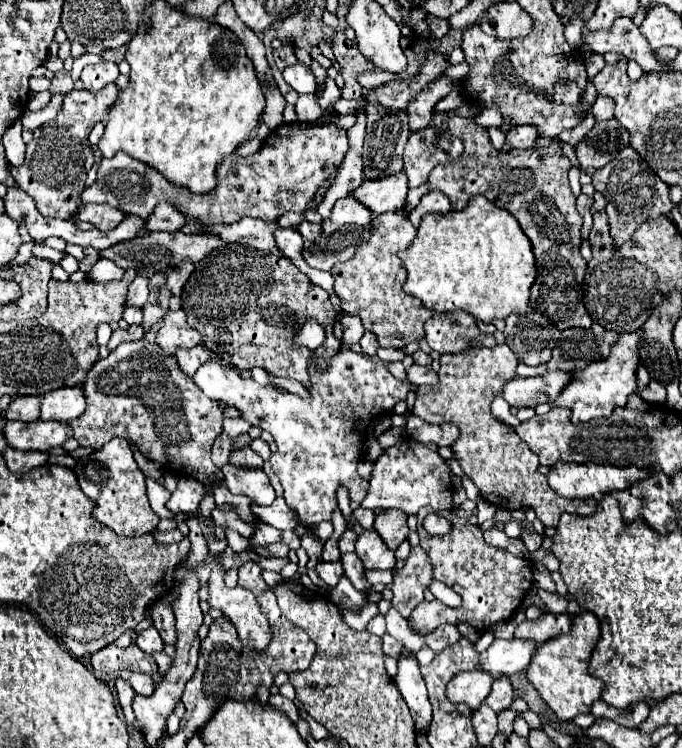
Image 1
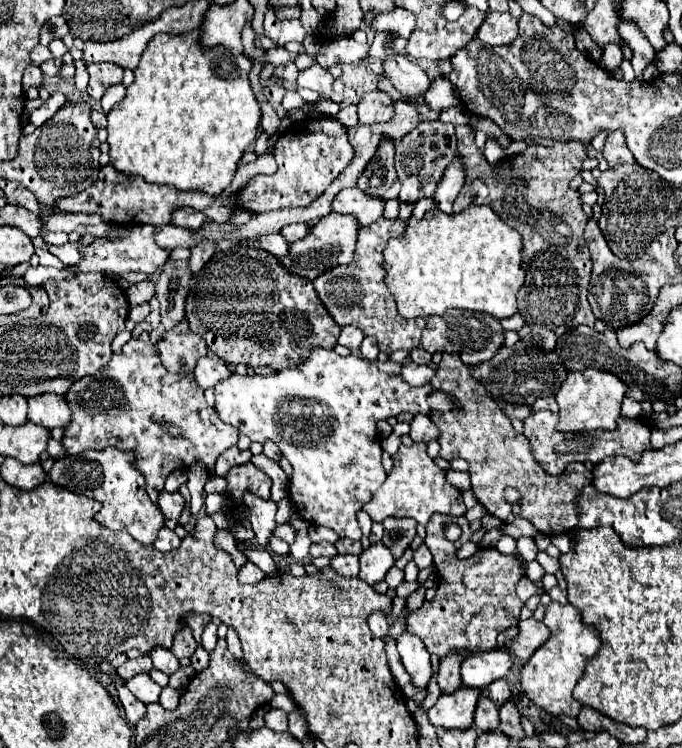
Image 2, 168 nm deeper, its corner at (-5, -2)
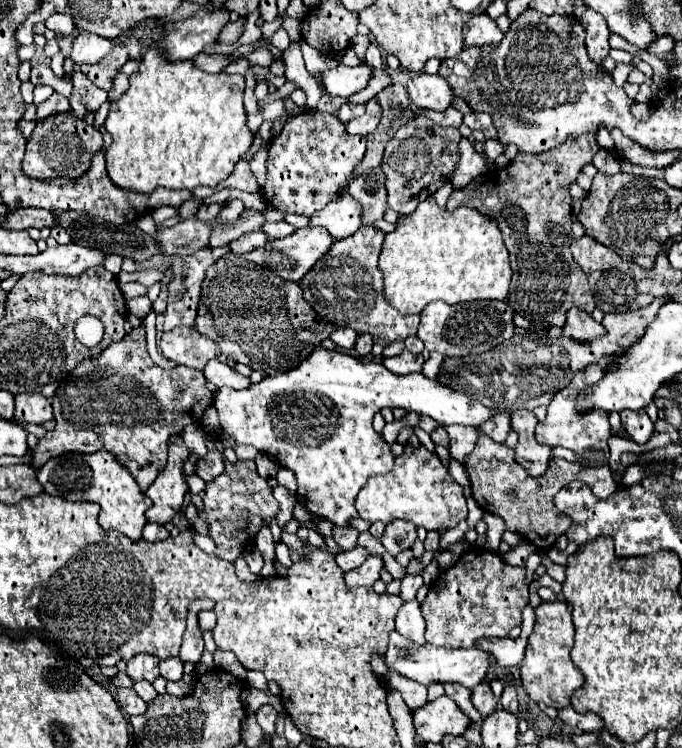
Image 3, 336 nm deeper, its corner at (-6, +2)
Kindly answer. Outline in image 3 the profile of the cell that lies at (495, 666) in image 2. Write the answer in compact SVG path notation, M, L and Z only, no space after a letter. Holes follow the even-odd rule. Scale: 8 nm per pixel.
M396 630L390 634L390 644L388 644L388 652L386 652L386 666L392 670L398 670L400 674L422 682L424 686L428 686L430 682L458 682L466 688L474 688L480 682L486 680L488 668L492 664L492 656L484 654L484 650L480 648L436 648L432 644L424 644L424 646L414 646L412 642L408 642L406 638L402 638Z

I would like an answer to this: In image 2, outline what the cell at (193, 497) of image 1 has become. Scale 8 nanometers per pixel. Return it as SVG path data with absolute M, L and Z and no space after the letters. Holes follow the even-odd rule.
M163 490L163 492L159 494L157 506L163 510L165 520L177 520L179 514L183 512L183 508L185 508L185 500L183 500L183 496L181 496L179 492L169 494L167 490Z

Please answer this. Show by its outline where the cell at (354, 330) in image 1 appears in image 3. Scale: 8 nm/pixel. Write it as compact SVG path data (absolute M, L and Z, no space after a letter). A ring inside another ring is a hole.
M338 328L336 332L330 334L330 338L332 338L332 342L336 342L338 348L342 348L342 350L352 350L352 348L354 348L354 342L356 342L356 338L358 338L358 334L356 334L356 330Z

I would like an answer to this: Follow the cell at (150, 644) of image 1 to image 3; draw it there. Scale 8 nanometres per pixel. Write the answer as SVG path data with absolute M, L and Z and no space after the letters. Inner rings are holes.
M168 658L160 662L160 676L166 680L180 680L184 672L184 662L180 658Z

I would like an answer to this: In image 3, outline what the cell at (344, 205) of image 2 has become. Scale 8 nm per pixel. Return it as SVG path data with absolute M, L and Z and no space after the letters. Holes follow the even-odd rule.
M342 194L340 198L336 198L336 202L328 202L328 206L312 214L310 224L324 226L336 240L342 240L362 226L360 218L362 218L360 202L352 200L350 194Z

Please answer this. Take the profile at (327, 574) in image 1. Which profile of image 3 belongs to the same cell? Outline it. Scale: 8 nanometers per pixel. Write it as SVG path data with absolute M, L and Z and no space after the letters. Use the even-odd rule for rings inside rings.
M356 546L354 550L348 550L348 552L340 552L340 554L336 554L336 564L338 564L344 572L348 572L348 570L358 568L368 556L370 556L370 554L368 554L366 548Z

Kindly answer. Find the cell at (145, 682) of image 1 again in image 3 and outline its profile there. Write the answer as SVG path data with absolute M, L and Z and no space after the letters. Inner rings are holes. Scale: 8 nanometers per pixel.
M144 680L134 682L134 690L138 692L138 696L140 696L144 702L152 702L152 700L158 696L158 692L154 690L154 686L152 686L150 682L144 682Z

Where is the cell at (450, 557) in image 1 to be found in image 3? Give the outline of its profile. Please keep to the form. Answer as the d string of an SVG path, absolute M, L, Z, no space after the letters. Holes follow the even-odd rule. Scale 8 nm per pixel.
M472 548L454 566L438 574L438 578L430 586L426 600L420 606L422 616L426 620L426 642L448 648L474 648L480 638L506 636L514 626L522 624L522 608L528 604L528 586L524 574L526 574L524 568L508 564L496 552L486 548Z

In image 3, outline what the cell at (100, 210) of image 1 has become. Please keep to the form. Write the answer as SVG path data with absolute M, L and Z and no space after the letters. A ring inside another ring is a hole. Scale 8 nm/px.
M20 208L8 214L6 222L2 224L2 228L10 228L10 230L28 230L28 228L52 228L56 224L56 214L50 210L42 210L42 208Z

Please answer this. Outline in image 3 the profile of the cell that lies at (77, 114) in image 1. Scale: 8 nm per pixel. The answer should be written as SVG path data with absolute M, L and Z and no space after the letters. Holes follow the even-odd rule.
M72 112L48 116L38 120L32 136L28 138L26 156L22 160L22 170L28 178L52 180L52 178L70 178L76 180L88 172L90 162L96 152L102 150L102 132L98 132L86 120L76 118Z

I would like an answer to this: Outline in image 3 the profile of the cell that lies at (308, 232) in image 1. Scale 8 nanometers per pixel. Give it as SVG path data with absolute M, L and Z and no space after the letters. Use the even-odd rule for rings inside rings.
M280 220L280 222L266 222L266 224L262 226L262 230L264 230L272 240L276 240L276 238L286 238L286 236L290 236L290 234L294 232L294 226L290 226L286 220Z

